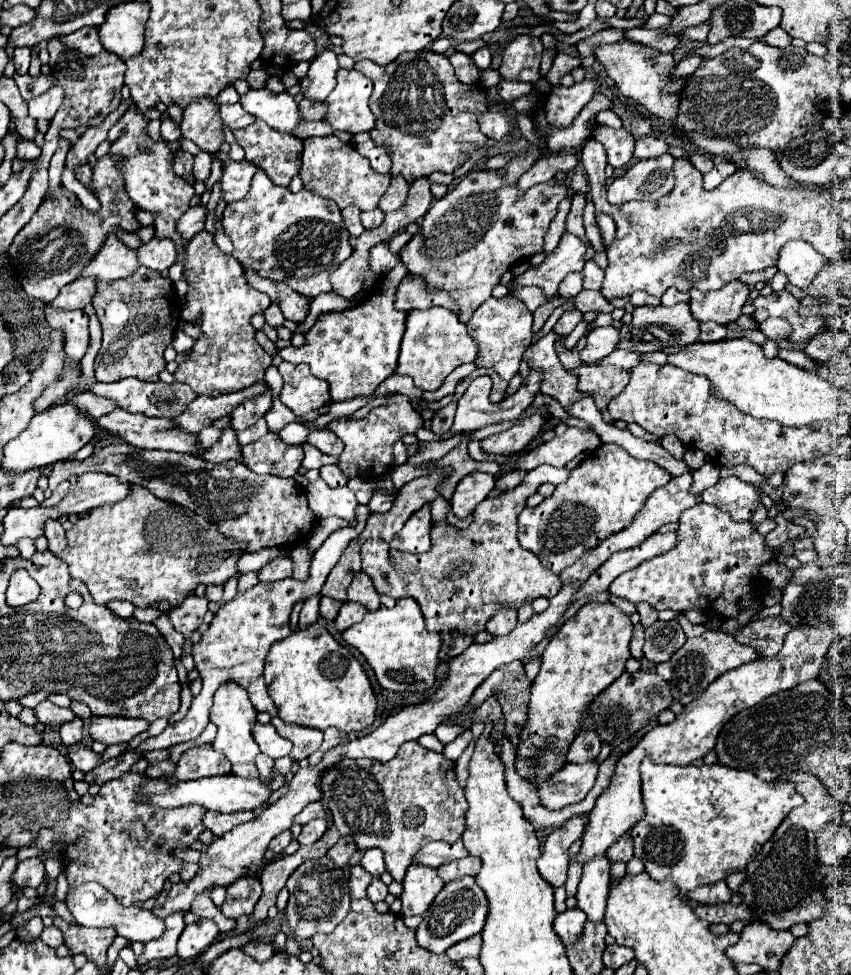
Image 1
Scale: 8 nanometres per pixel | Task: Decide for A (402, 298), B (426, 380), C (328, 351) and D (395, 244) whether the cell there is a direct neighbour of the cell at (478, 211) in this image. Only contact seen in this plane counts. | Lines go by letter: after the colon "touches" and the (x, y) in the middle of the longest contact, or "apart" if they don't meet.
A: touches (436, 290)
B: touches (459, 319)
C: touches (404, 267)
D: touches (404, 245)

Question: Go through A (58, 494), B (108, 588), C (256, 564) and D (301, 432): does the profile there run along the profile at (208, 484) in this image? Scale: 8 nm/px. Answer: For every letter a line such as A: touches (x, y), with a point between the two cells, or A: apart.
A: touches (60, 482)
B: touches (194, 513)
C: touches (264, 548)
D: apart

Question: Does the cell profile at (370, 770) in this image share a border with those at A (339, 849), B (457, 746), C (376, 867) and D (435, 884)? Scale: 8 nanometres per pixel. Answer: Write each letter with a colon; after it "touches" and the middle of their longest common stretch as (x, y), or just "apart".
A: touches (352, 839)
B: touches (447, 757)
C: touches (383, 854)
D: touches (406, 872)

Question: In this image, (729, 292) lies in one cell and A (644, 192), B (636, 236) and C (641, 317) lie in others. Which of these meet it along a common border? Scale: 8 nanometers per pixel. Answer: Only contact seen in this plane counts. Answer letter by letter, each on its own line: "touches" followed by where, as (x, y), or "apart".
A: apart
B: touches (715, 289)
C: touches (692, 314)

